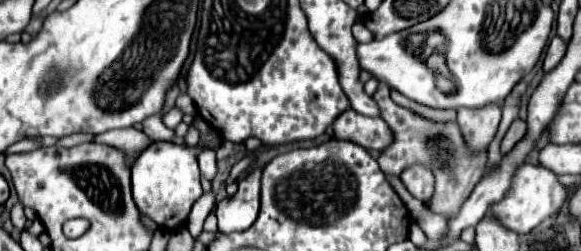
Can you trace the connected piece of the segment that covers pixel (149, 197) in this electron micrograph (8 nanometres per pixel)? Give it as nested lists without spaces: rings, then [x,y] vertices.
[[[157,141],[151,143],[133,163],[131,167],[131,183],[133,183],[133,199],[137,209],[155,221],[159,227],[167,231],[181,229],[187,223],[187,215],[193,203],[203,195],[199,183],[199,165],[197,155],[205,147],[199,143],[197,147]]]

